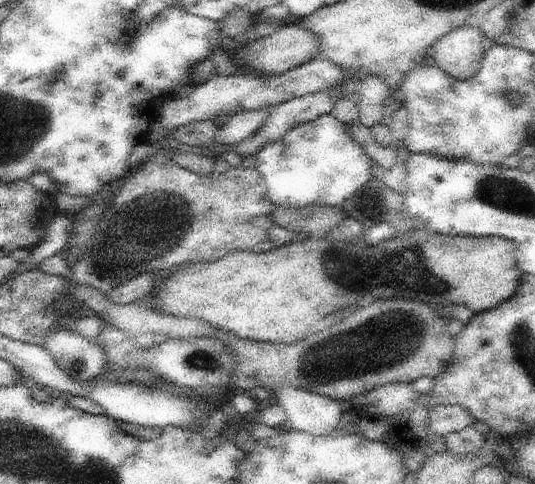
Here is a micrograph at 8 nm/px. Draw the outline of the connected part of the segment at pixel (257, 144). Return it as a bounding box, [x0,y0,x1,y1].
[233,91,338,155]

